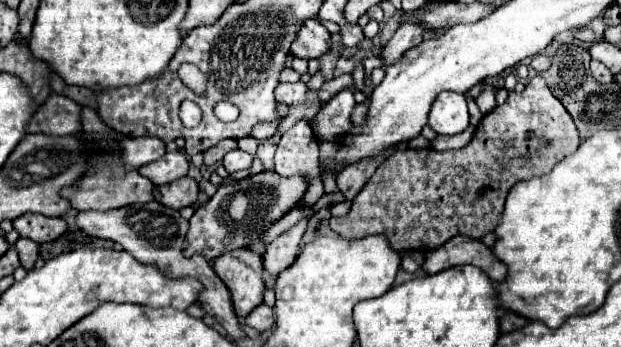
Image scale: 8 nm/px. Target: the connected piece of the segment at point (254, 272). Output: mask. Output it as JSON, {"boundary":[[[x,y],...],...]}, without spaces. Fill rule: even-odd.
{"boundary":[[[232,250],[214,260],[214,272],[228,286],[236,316],[246,316],[262,304],[262,256],[252,250]]]}

